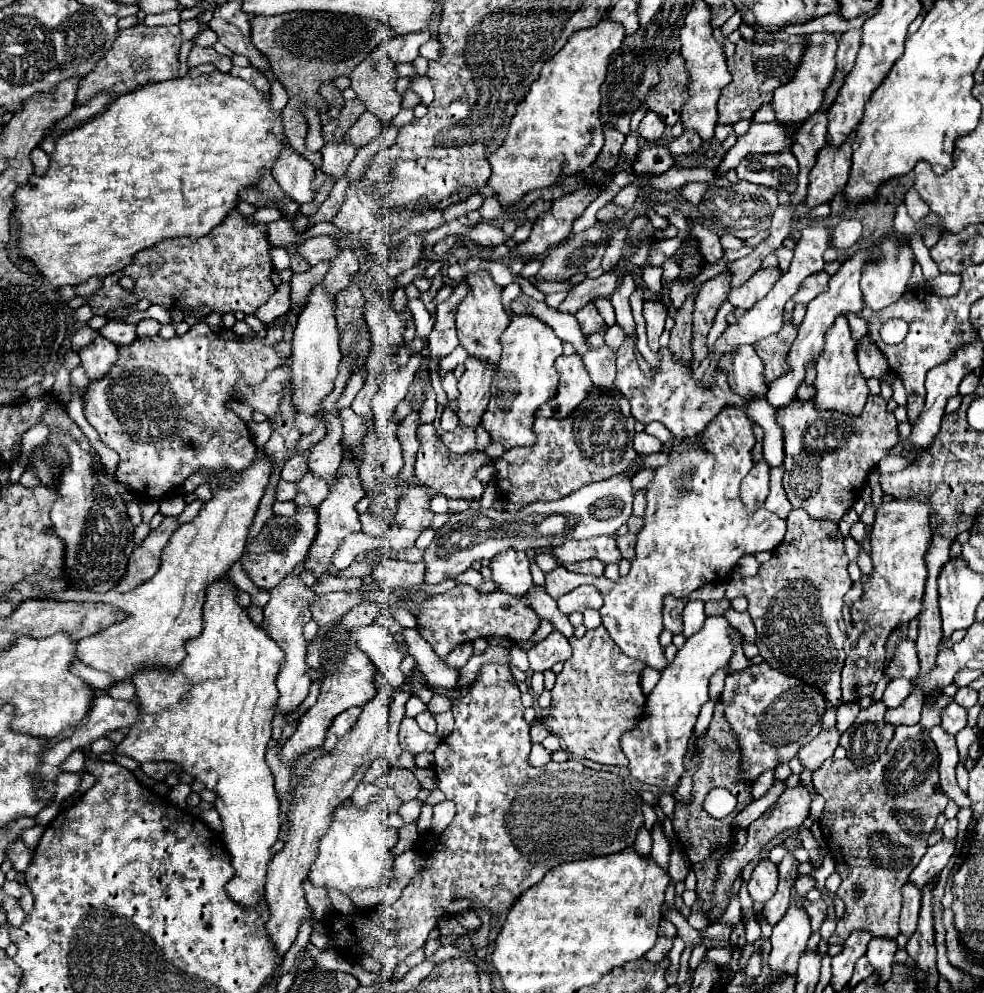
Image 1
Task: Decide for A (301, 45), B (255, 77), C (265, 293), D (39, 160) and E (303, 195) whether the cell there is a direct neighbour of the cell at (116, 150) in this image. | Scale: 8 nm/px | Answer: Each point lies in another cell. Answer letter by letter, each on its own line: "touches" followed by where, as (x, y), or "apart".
A: touches (284, 130)
B: touches (249, 83)
C: touches (171, 238)
D: touches (46, 170)
E: touches (278, 157)

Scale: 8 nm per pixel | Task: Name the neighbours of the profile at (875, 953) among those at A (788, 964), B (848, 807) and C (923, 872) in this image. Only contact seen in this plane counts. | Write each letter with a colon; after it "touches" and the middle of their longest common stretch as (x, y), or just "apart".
A: apart
B: touches (884, 936)
C: apart

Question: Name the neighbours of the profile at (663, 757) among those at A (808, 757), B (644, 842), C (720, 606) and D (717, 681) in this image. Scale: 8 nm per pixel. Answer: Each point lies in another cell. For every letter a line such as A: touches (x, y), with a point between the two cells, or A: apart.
A: apart
B: apart
C: touches (714, 614)
D: touches (710, 680)

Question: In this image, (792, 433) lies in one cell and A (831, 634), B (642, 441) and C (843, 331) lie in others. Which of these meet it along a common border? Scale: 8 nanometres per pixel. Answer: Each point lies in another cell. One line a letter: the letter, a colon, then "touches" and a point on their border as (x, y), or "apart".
A: touches (813, 517)
B: apart
C: touches (841, 411)

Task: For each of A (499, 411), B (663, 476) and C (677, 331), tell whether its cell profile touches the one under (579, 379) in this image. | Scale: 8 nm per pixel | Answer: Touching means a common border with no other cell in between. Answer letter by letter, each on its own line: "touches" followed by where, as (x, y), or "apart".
A: touches (556, 386)
B: apart
C: apart

